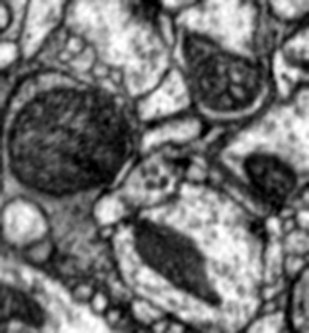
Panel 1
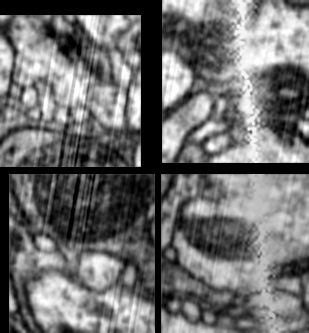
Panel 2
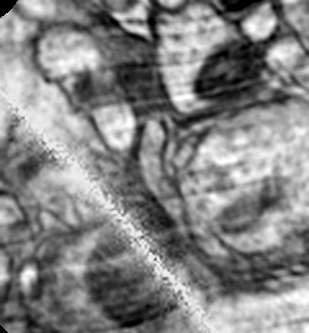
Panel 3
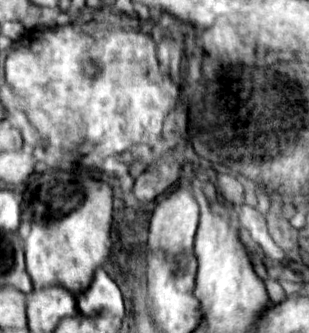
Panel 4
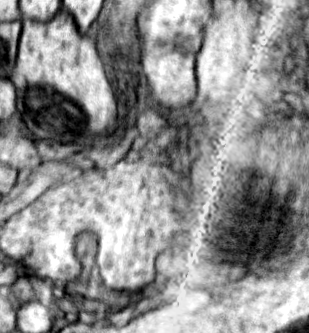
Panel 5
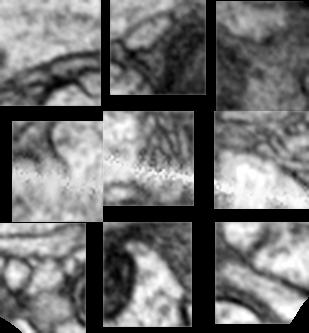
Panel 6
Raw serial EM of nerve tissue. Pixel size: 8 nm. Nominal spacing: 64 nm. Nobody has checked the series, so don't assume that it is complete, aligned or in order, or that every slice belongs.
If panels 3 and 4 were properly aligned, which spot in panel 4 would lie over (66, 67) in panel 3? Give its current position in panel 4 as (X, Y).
(178, 298)

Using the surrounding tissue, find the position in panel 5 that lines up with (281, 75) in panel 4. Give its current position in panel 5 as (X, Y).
(270, 257)

